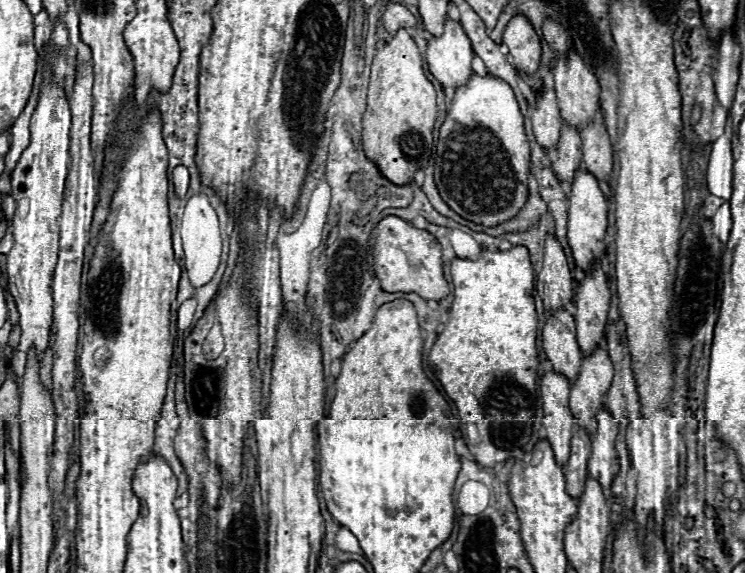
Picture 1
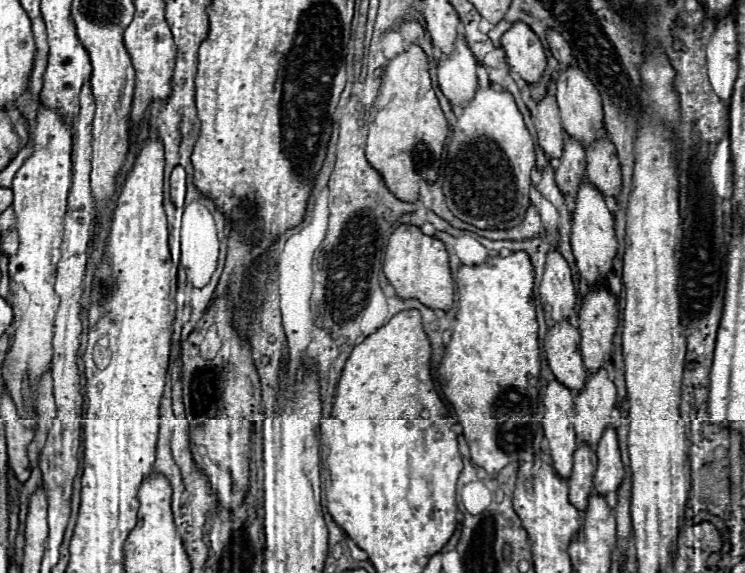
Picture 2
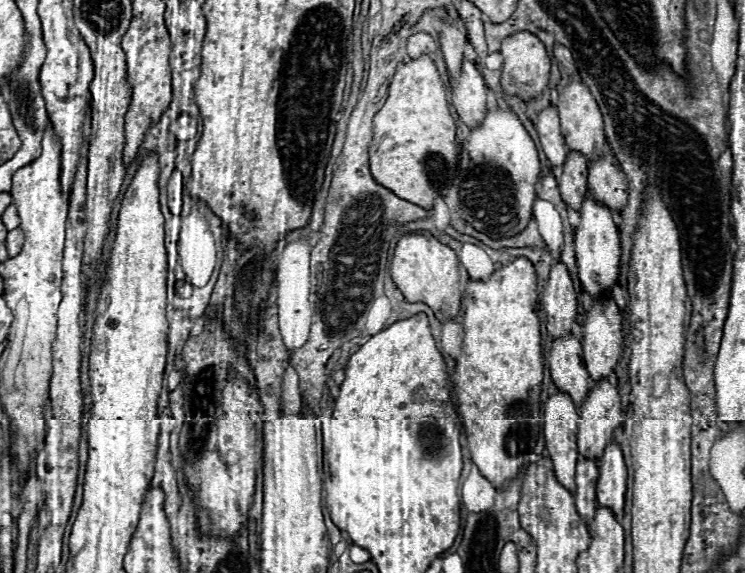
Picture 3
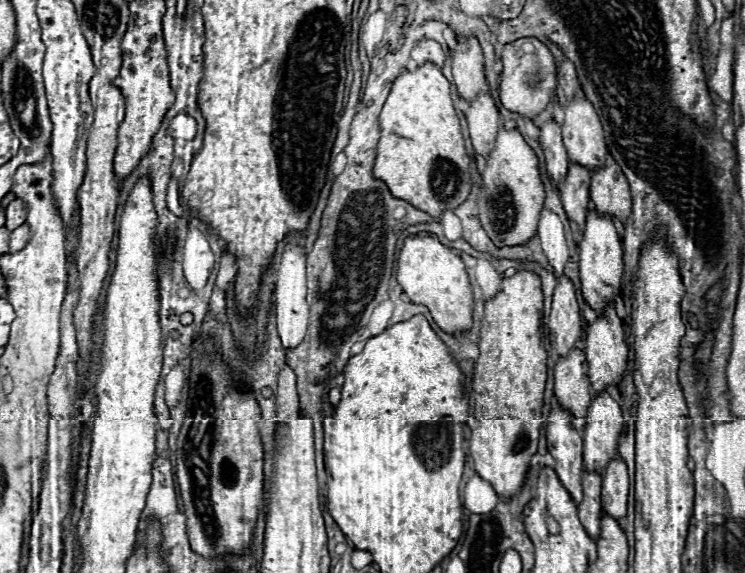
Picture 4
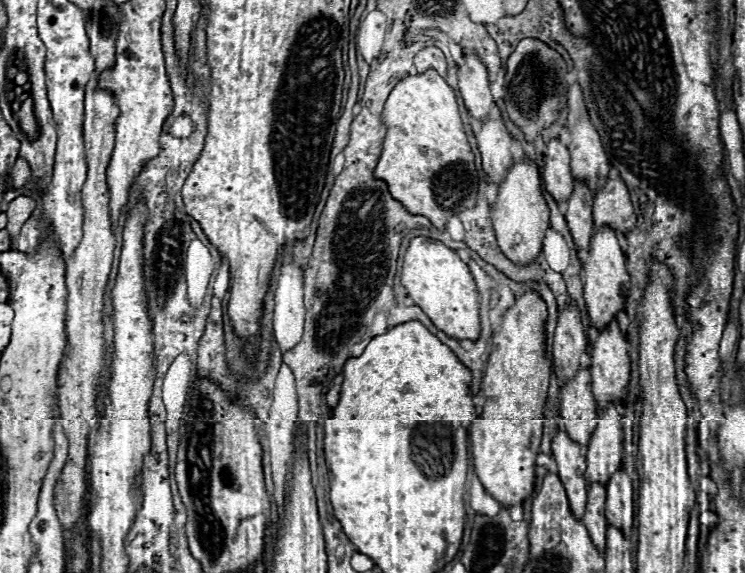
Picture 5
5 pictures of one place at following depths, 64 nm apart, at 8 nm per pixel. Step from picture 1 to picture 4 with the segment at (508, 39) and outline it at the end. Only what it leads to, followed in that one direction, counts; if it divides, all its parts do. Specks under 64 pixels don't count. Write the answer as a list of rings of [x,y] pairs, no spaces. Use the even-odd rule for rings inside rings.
[[[528,36],[506,44],[502,62],[504,62],[504,68],[500,74],[498,92],[504,108],[524,114],[528,118],[540,114],[544,106],[556,96],[556,60],[550,54],[550,50],[538,38]]]

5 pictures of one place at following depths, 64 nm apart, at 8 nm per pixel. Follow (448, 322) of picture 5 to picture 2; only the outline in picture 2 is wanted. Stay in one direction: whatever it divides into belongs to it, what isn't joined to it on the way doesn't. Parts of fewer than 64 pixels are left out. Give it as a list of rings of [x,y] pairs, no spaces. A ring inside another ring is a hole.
[[[402,222],[390,228],[390,234],[384,246],[384,256],[382,256],[382,268],[384,268],[386,280],[396,290],[398,296],[416,298],[430,308],[446,310],[452,306],[454,284],[450,278],[446,248],[438,238],[422,234],[420,228],[402,224]]]

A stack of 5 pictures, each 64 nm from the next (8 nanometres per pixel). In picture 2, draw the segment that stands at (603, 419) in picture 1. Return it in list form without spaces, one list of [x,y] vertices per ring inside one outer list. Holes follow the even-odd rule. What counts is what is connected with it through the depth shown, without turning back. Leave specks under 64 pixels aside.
[[[604,428],[604,434],[598,442],[596,450],[598,462],[594,470],[594,488],[598,494],[608,496],[616,494],[622,478],[624,478],[624,468],[618,452],[618,440],[616,440],[616,430],[614,428]]]

